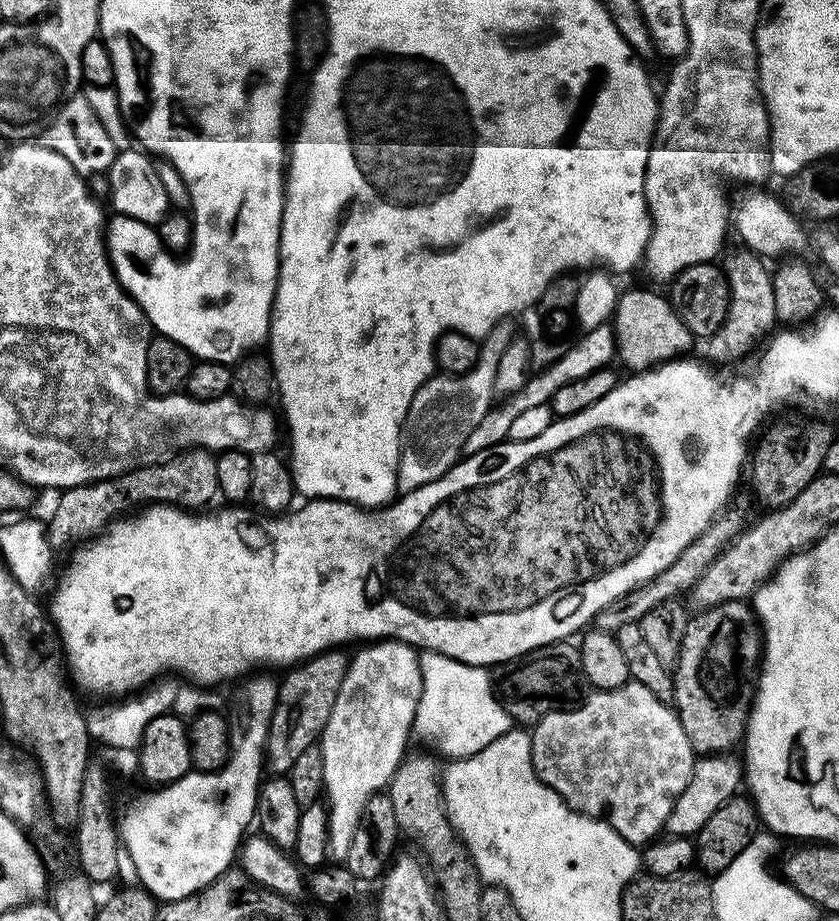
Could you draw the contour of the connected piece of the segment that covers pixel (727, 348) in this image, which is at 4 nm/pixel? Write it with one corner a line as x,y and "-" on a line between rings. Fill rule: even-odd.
741,251
732,252
728,257
725,255
724,262
722,260
723,274
728,280
731,300
724,324
714,337
717,350
732,360
746,355
755,346
756,340
763,341
773,331
772,324
777,323
772,272
767,268
769,265
756,253

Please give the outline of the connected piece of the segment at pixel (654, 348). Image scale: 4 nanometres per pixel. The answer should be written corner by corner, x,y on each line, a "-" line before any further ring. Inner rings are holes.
632,288
629,292
621,291
616,302
614,313
614,331
616,334
616,350
618,360
621,360
629,369
629,373
646,372
658,364
667,364
681,354
688,354
694,343
693,334
683,325
682,318
676,313
667,295
659,296
648,288

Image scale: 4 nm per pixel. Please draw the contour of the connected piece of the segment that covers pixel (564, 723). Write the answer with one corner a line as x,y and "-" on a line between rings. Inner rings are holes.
629,679
628,683
623,684
621,688
605,688
603,690
596,690
591,693
593,696
589,698
585,704
577,703
575,706
577,708
572,708
569,712
544,712
541,715
540,720
534,725
531,729
530,735
532,737
532,765
534,766
534,770
538,774
538,778
542,783
544,783
547,788
553,788
555,792
563,798
567,804
572,807
576,812
580,813
582,816
592,816
595,820
605,820
608,825
612,829
615,830
618,835
623,838
623,840
628,844
635,844
637,846
647,845
649,842
655,841
657,837
661,835
665,831
664,823
666,822
666,818
670,818
670,810
674,810
674,802
678,798
678,794
682,794
682,790
686,790
686,786
690,782
690,778
692,777
692,771
694,770
694,766
696,765
696,761
698,759
697,753
693,752
692,747
690,746
690,738
686,738
686,730
682,730
682,722
676,717
676,709
673,707
671,703
664,703
655,696
654,693
651,692
647,688
646,685
640,684
638,681
634,679

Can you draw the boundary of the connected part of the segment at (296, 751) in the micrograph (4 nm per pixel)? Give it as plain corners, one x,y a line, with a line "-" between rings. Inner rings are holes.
329,650
321,652
293,667
285,680
279,681
276,689
276,705
270,718
268,737
264,743
264,759
266,768
272,774
288,774
304,750
313,747
330,718
330,710
334,710
334,698
338,686
342,686
342,678
350,663
343,651

